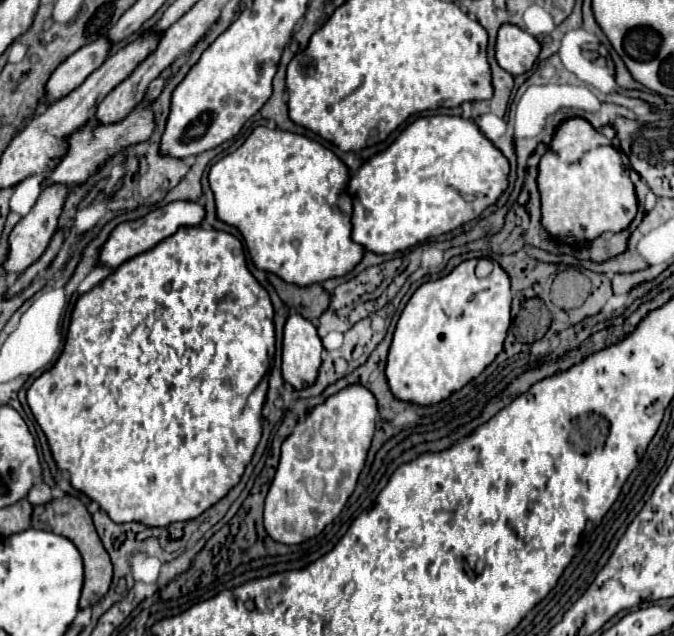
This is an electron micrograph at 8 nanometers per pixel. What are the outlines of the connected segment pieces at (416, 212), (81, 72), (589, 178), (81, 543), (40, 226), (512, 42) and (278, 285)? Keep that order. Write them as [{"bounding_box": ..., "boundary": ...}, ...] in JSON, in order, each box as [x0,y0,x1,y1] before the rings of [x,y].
[{"bounding_box":[348,116,510,254],"boundary":[[[422,116],[422,118],[416,118],[398,136],[398,140],[386,152],[376,154],[368,162],[364,162],[364,166],[350,178],[348,192],[350,192],[352,202],[354,202],[354,212],[352,212],[352,224],[354,224],[352,240],[358,242],[358,244],[362,244],[370,252],[376,252],[376,254],[394,254],[394,252],[400,252],[400,250],[408,250],[408,248],[412,248],[412,246],[416,246],[420,242],[426,242],[428,238],[438,238],[438,236],[442,236],[446,232],[452,232],[452,230],[460,228],[462,224],[466,224],[470,220],[480,218],[480,214],[486,208],[494,206],[498,202],[498,198],[508,188],[508,174],[510,174],[510,162],[508,162],[508,158],[486,136],[482,136],[482,130],[478,128],[478,124],[474,120],[466,120],[462,116]]]},{"bounding_box":[46,38,110,104],"boundary":[[[98,38],[96,42],[80,48],[70,58],[66,58],[46,82],[46,104],[68,96],[74,88],[78,88],[108,56],[110,42],[106,38]]]},{"bounding_box":[538,118,638,248],"boundary":[[[570,118],[556,130],[554,142],[550,144],[548,154],[540,160],[538,170],[538,188],[542,196],[542,226],[554,240],[570,244],[574,248],[584,248],[584,242],[592,242],[602,232],[626,230],[638,212],[638,198],[630,180],[628,156],[612,146],[612,142],[604,138],[598,130],[594,130],[584,118]]]},{"bounding_box":[32,496,112,608],"boundary":[[[64,496],[58,500],[52,500],[48,504],[42,506],[34,506],[34,514],[32,514],[32,528],[36,530],[48,530],[60,536],[66,536],[68,540],[74,542],[74,546],[80,550],[82,560],[84,560],[84,588],[82,588],[82,598],[80,598],[80,608],[88,608],[92,604],[96,604],[110,588],[112,582],[112,564],[110,564],[110,556],[104,550],[100,536],[94,528],[92,516],[86,510],[86,506],[74,498],[74,496]]]},{"bounding_box":[4,186,68,274],"boundary":[[[48,186],[42,190],[42,194],[38,196],[38,202],[34,204],[34,208],[12,228],[10,238],[8,238],[8,256],[4,262],[4,272],[14,272],[14,274],[22,274],[28,266],[32,266],[48,248],[48,242],[52,238],[52,234],[56,232],[56,222],[64,204],[64,198],[68,194],[66,186]]]},{"bounding_box":[496,24,540,76],"boundary":[[[504,24],[498,30],[496,40],[496,60],[512,76],[532,70],[540,54],[540,42],[526,30]]]},{"bounding_box":[268,274,330,320],"boundary":[[[268,274],[268,280],[276,288],[282,302],[286,306],[296,308],[308,320],[318,320],[330,306],[330,294],[322,288],[322,284],[298,288],[296,284],[286,284],[282,278],[274,274]]]}]

